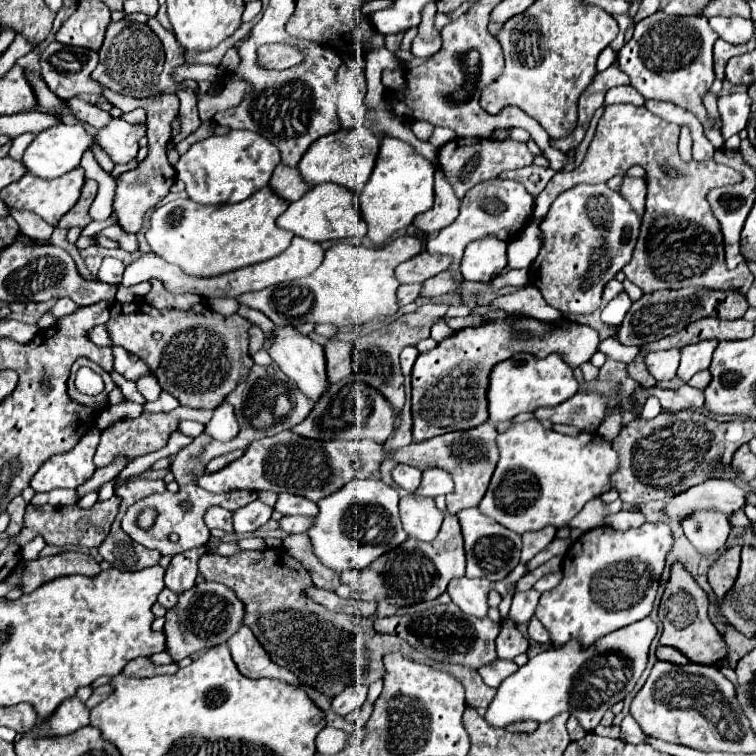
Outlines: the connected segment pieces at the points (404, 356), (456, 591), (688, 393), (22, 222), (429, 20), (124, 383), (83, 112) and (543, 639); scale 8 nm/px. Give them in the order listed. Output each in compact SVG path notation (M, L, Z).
M405 347L405 349L401 351L401 369L403 369L403 375L409 375L409 373L411 373L411 367L413 367L413 363L415 363L417 355L419 355L417 347Z
M451 579L447 593L451 601L467 615L485 617L487 615L487 591L491 589L489 579Z
M683 385L675 391L671 389L659 389L659 387L653 387L653 389L639 389L635 395L633 395L633 401L635 405L643 405L647 395L657 395L659 401L661 401L661 407L663 411L669 411L669 413L675 413L675 411L681 411L681 409L687 409L687 407L701 407L703 405L703 391L699 389L693 389L689 385Z
M9 209L9 215L17 221L17 225L21 227L21 233L25 233L27 237L49 237L53 233L53 227L49 223L45 223L43 219L39 219L39 215L31 213L31 211L19 211L19 209Z
M431 1L431 3L427 3L427 7L423 7L419 33L417 33L417 37L413 39L413 45L411 45L411 53L419 59L427 59L427 57L435 55L441 49L441 35L433 27L435 13L437 13L435 1Z
M113 371L113 381L115 383L121 383L121 391L123 391L123 395L125 395L125 399L133 399L133 401L137 401L137 403L141 403L141 405L145 405L145 401L147 399L143 399L143 395L137 391L137 387L135 387L135 383L131 383L131 381L127 381L125 377L121 377L119 373L115 373Z
M71 97L71 99L67 99L65 105L67 105L69 111L73 113L73 117L77 117L79 121L85 121L85 123L97 127L97 129L105 127L105 125L111 121L111 115L109 115L109 113L101 111L99 107L91 105L91 103L87 103L87 101L79 99L79 97Z
M531 619L529 621L529 637L535 639L537 643L551 643L551 637L549 637L549 631L541 625L539 619Z

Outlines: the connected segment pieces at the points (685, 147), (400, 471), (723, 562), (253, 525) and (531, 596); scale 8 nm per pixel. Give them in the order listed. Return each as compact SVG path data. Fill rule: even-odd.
M681 127L679 153L681 153L683 161L691 161L691 131L689 131L689 127Z
M397 465L393 469L393 481L399 487L403 487L405 491L413 493L421 483L421 471L417 467L411 467L411 465Z
M735 545L735 547L729 547L725 553L721 553L709 567L709 573L707 573L707 579L709 579L709 585L713 589L713 593L721 599L735 583L735 577L739 573L739 553L741 553L741 547Z
M259 499L249 503L247 507L241 507L233 513L233 525L235 525L235 531L237 533L249 533L249 531L255 531L259 529L261 525L265 525L269 519L271 519L271 513L273 513L273 507L261 503Z
M529 589L525 593L515 593L513 597L513 605L511 605L511 611L509 611L509 617L517 623L523 623L523 621L529 621L535 613L535 607L539 603L539 597L541 593L535 591L535 589Z

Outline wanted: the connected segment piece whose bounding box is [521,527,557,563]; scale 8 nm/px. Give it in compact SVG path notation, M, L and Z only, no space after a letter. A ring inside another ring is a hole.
M543 527L539 531L529 531L523 533L523 551L521 551L521 561L527 563L529 559L533 559L541 549L545 549L553 537L555 537L555 527Z

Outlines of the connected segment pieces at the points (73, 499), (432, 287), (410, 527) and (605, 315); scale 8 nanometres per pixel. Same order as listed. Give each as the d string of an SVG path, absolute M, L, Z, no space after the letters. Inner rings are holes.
M53 489L47 493L37 493L31 503L33 505L77 505L79 497L75 489Z
M443 271L443 273L431 277L431 279L427 279L427 281L423 283L421 295L423 295L423 297L441 297L441 295L451 293L455 287L457 287L457 283L453 281L451 271Z
M419 495L401 497L399 511L401 511L403 529L409 533L409 537L415 537L421 541L435 539L445 517L435 507L433 499L423 499Z
M625 293L617 295L617 297L615 297L613 301L609 301L607 307L601 311L603 323L613 325L613 327L619 327L621 321L625 319L625 311L627 311L629 307L631 307L631 299L629 299Z

